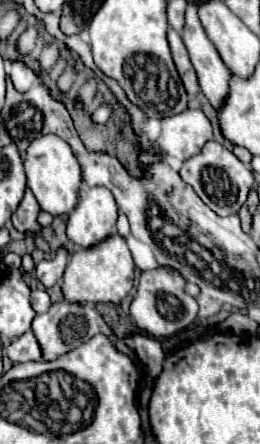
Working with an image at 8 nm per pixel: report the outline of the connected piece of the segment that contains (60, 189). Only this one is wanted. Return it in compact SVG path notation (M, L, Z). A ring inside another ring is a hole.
M44 135L34 139L34 143L30 143L26 151L24 169L26 169L28 187L32 189L42 211L48 211L52 217L72 213L72 209L78 203L78 193L84 181L82 181L82 167L64 139L56 135Z

